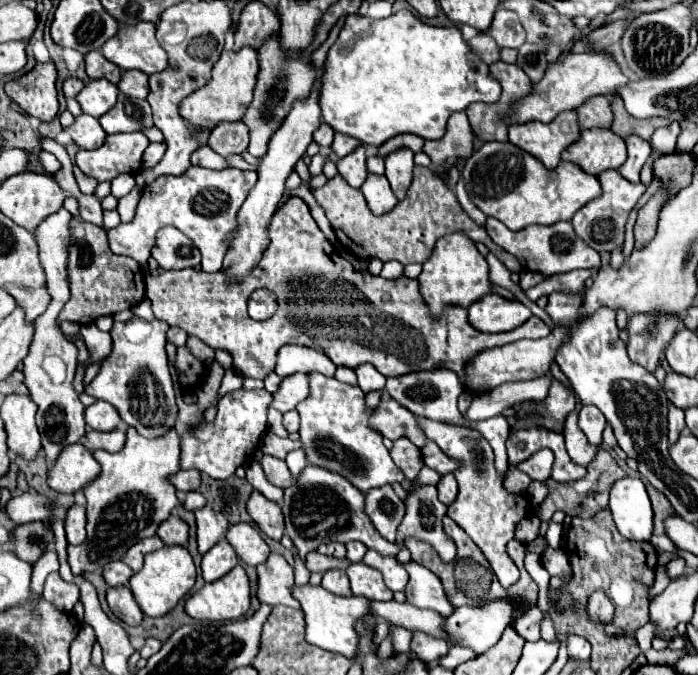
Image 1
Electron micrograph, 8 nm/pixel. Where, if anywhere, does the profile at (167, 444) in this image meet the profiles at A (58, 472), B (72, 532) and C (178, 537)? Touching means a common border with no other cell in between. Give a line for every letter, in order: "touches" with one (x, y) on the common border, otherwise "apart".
A: touches (99, 472)
B: touches (86, 530)
C: touches (161, 522)

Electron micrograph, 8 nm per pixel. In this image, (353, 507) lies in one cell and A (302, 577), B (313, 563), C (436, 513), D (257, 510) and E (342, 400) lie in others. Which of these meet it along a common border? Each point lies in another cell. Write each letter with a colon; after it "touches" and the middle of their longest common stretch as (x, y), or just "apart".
A: touches (299, 555)
B: touches (308, 554)
C: touches (398, 549)
D: touches (283, 517)
E: touches (340, 474)

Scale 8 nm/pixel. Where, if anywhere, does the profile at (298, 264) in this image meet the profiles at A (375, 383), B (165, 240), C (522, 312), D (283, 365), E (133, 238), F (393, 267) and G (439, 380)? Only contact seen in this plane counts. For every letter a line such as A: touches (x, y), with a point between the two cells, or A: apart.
A: touches (374, 366)
B: touches (177, 269)
C: touches (493, 333)
D: touches (307, 347)
E: touches (211, 272)
F: touches (390, 278)
G: touches (428, 369)

